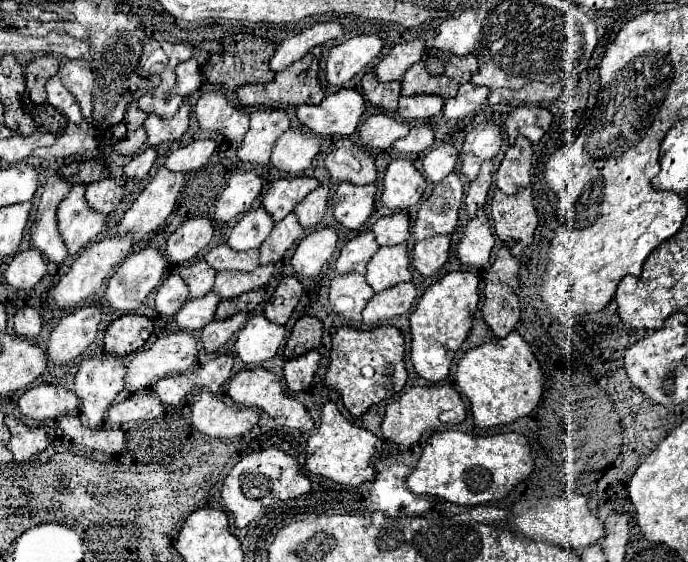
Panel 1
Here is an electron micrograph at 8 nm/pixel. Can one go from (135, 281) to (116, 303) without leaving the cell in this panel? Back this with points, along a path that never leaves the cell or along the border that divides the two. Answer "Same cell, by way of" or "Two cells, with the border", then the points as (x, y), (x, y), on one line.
Same cell, by way of (130, 298)

